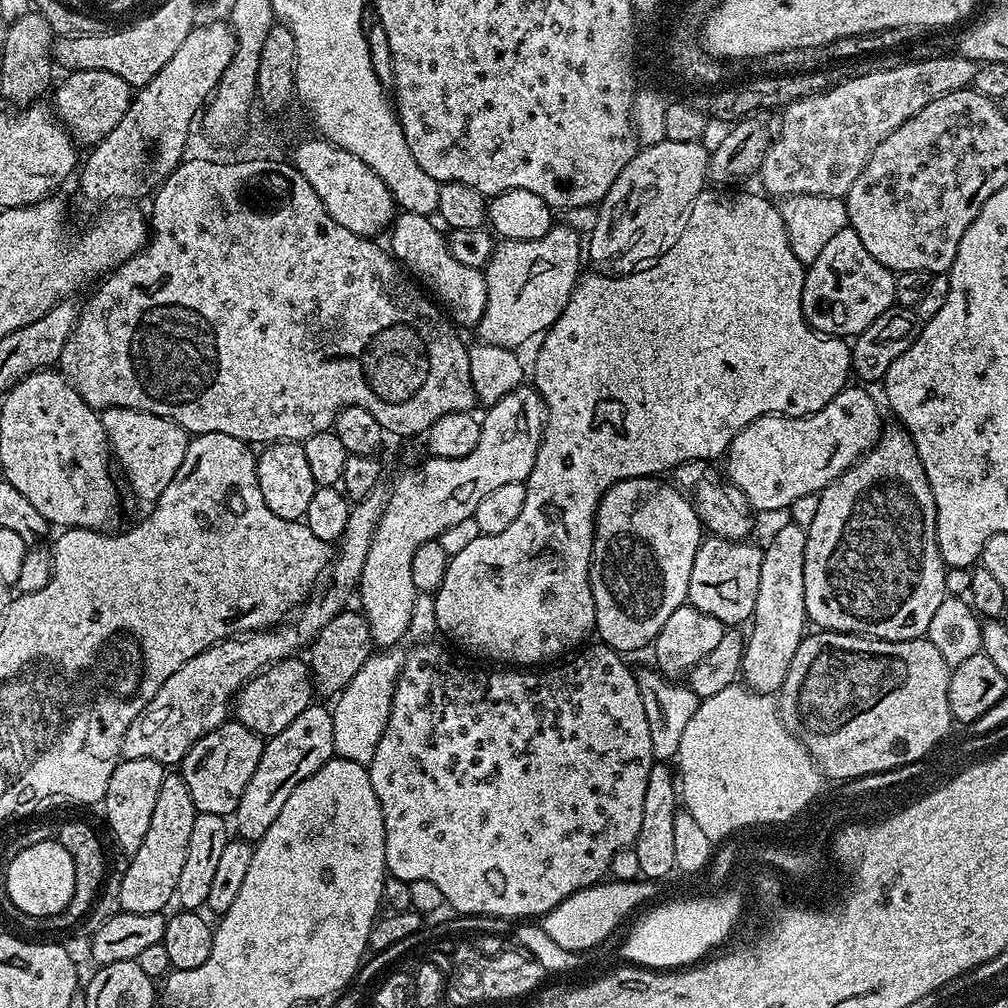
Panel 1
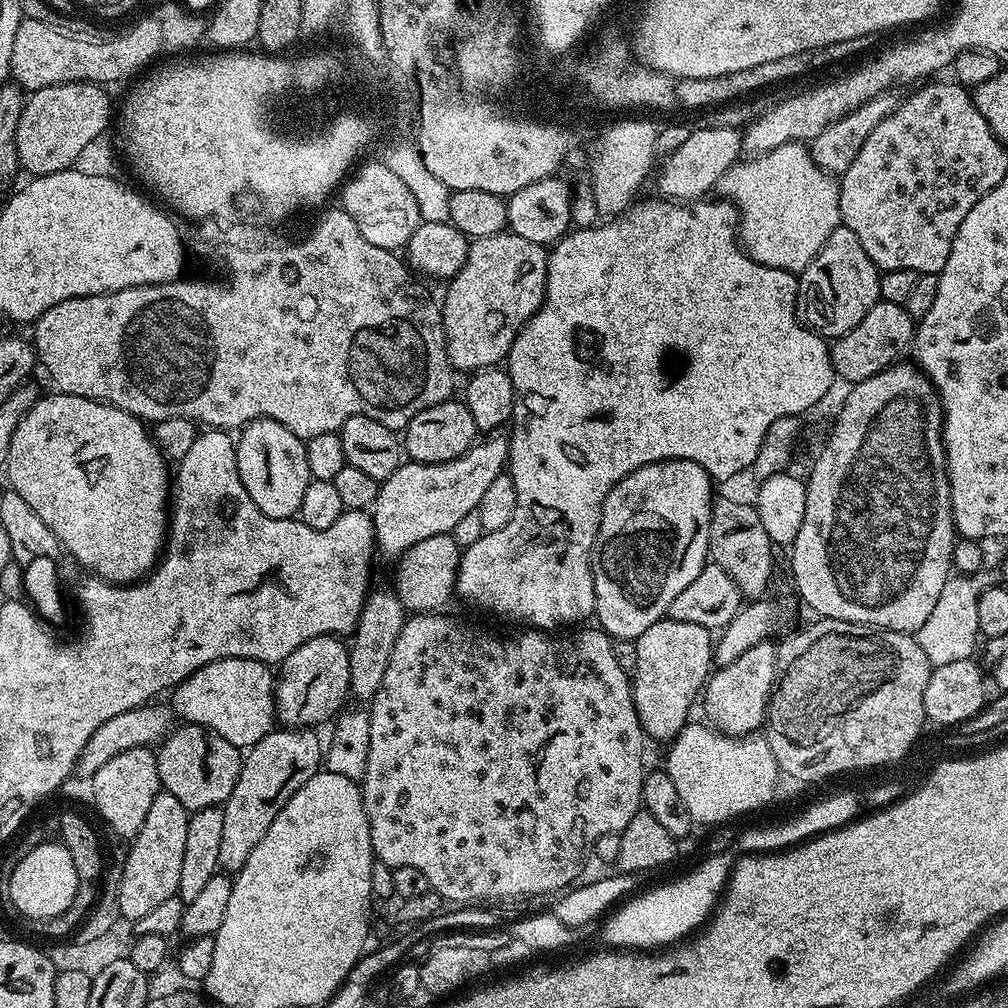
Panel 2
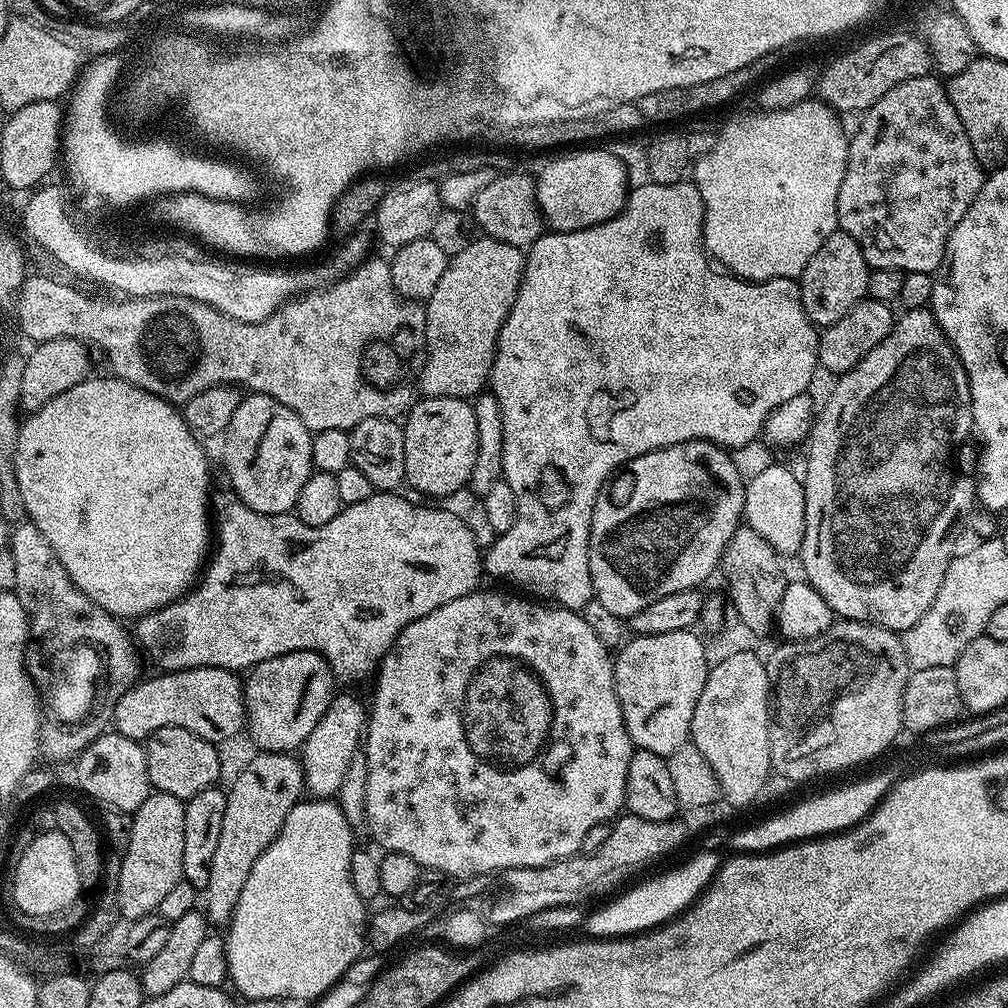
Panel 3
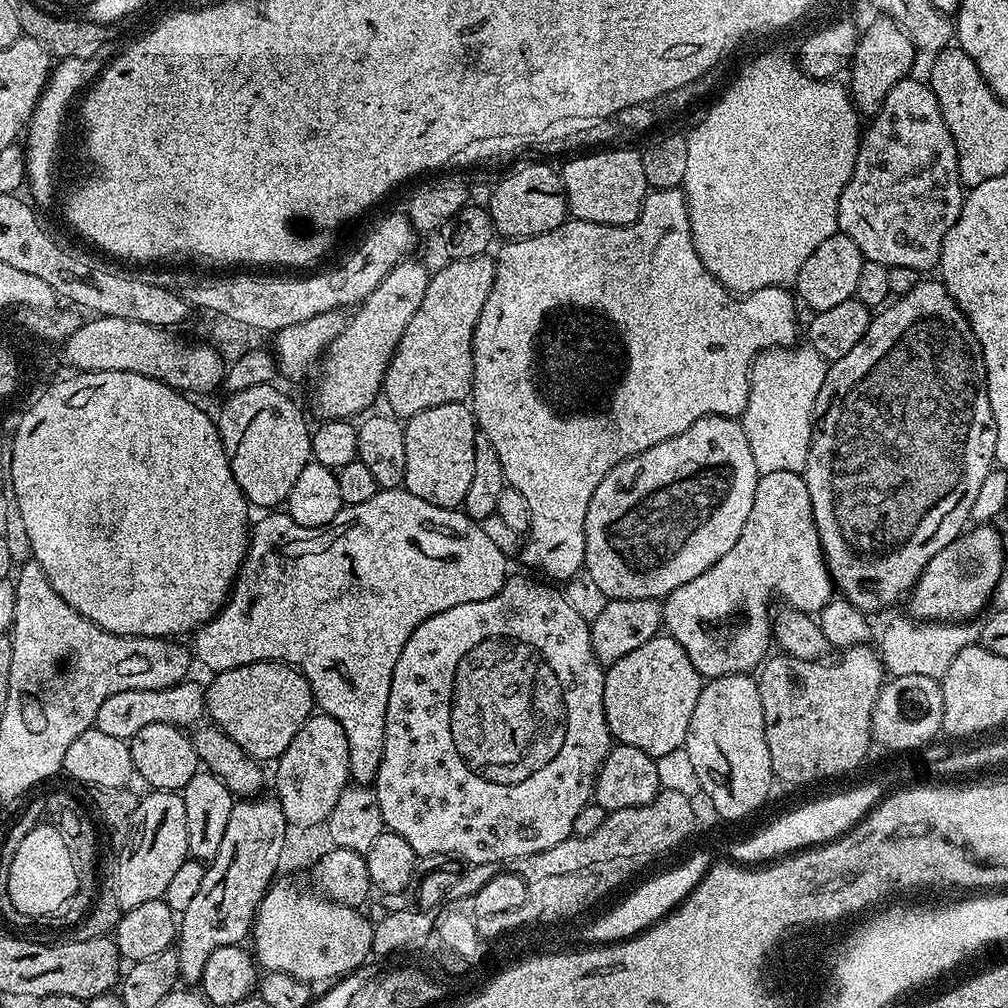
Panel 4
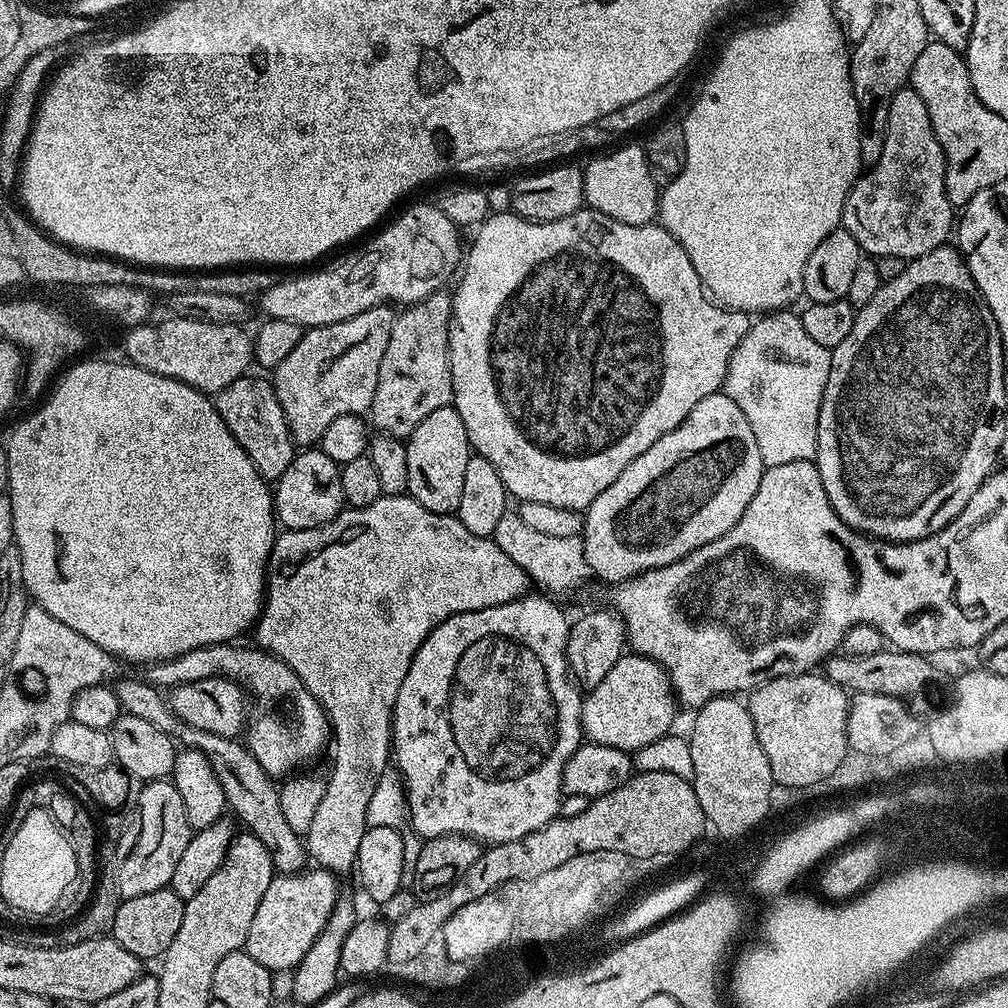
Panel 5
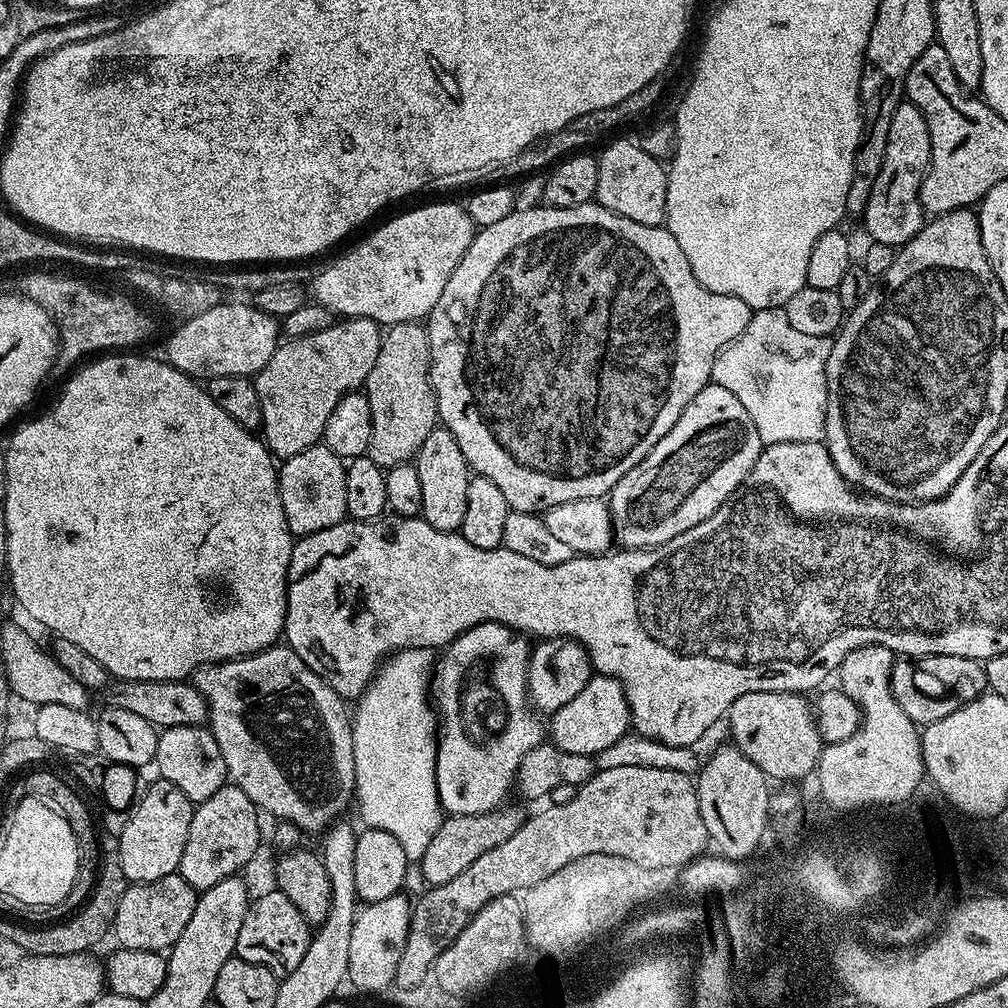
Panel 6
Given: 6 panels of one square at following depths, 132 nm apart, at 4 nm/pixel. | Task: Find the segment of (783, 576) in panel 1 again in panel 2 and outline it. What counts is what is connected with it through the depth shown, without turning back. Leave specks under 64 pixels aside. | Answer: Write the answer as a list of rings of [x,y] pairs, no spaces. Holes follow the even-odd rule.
[[[765,642],[750,646],[742,658],[734,658],[730,666],[716,668],[709,675],[704,686],[703,699],[712,700],[712,716],[719,731],[731,733],[733,730],[752,730],[756,723],[761,723],[761,713],[767,709],[768,698],[778,679],[778,648],[775,643]]]

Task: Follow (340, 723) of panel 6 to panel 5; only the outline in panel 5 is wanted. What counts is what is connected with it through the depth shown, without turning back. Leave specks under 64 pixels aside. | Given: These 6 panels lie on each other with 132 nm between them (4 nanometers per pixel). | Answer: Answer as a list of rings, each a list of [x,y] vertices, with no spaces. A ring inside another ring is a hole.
[[[229,642],[198,646],[198,650],[186,650],[186,654],[172,660],[151,665],[147,669],[147,679],[164,690],[215,676],[225,676],[228,680],[236,681],[250,697],[246,745],[262,770],[273,778],[284,778],[297,770],[307,769],[304,768],[307,764],[314,763],[330,748],[332,725],[328,722],[324,707],[316,701],[314,694],[310,694],[310,690],[306,690],[302,678],[298,678],[298,674],[294,674],[294,670],[290,670],[286,662],[259,647],[239,648],[240,646],[239,643]]]

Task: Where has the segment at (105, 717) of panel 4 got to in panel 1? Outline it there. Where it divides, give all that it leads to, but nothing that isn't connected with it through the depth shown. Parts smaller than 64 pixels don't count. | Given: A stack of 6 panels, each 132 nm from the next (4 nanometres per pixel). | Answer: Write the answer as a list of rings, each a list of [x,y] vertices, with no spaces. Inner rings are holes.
[[[307,659],[279,660],[263,668],[255,678],[247,680],[234,697],[234,718],[251,732],[265,738],[278,734],[302,714],[314,700],[312,673]]]

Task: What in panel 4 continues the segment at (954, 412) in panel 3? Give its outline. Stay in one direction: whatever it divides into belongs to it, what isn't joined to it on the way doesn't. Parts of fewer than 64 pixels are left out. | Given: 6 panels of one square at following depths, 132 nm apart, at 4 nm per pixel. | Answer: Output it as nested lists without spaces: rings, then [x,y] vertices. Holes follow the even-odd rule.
[[[921,279],[920,284],[910,290],[910,294],[893,299],[887,306],[879,309],[873,315],[862,342],[858,342],[858,346],[854,346],[850,354],[842,354],[842,358],[829,363],[826,382],[822,390],[818,390],[812,419],[812,441],[802,475],[806,490],[810,490],[812,517],[824,551],[824,562],[832,575],[833,585],[843,599],[858,606],[858,610],[866,614],[880,612],[883,608],[898,603],[900,599],[901,603],[911,593],[912,587],[916,585],[934,554],[938,554],[938,550],[946,550],[946,546],[950,546],[950,542],[957,540],[965,531],[978,490],[996,464],[996,423],[990,410],[984,355],[970,322],[939,279]]]

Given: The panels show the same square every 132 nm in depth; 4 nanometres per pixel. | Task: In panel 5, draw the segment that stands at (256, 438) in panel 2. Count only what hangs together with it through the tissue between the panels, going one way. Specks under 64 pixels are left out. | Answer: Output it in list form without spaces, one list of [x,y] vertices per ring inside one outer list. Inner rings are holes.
[[[245,374],[239,376],[230,386],[215,393],[214,403],[218,414],[222,414],[222,422],[234,434],[238,446],[246,450],[246,454],[254,462],[258,474],[269,482],[280,479],[280,475],[290,466],[296,457],[298,448],[292,443],[292,435],[286,422],[286,414],[282,414],[282,406],[278,402],[278,394],[272,388],[271,379]]]

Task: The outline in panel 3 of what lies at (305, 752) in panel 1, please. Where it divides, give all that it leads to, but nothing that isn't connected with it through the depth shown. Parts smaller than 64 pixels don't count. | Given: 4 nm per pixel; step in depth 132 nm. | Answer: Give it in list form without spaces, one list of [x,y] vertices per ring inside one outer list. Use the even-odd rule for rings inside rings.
[[[257,751],[250,766],[238,775],[227,789],[226,815],[222,818],[222,835],[210,866],[210,882],[202,890],[202,911],[209,925],[227,925],[238,906],[242,886],[258,858],[278,838],[286,814],[305,795],[304,771],[299,759],[287,752]]]

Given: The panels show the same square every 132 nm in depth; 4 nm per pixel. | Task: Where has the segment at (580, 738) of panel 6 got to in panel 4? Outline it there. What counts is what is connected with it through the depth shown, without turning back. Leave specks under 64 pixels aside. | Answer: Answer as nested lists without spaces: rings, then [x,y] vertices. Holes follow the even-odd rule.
[[[661,634],[650,638],[650,642],[642,642],[642,646],[638,646],[638,650],[630,650],[626,658],[618,658],[618,662],[607,665],[604,673],[604,713],[613,741],[638,746],[638,750],[654,757],[683,748],[690,726],[690,714],[694,714],[694,706],[698,706],[701,687],[700,672],[694,670],[690,654],[682,650],[673,636]]]

